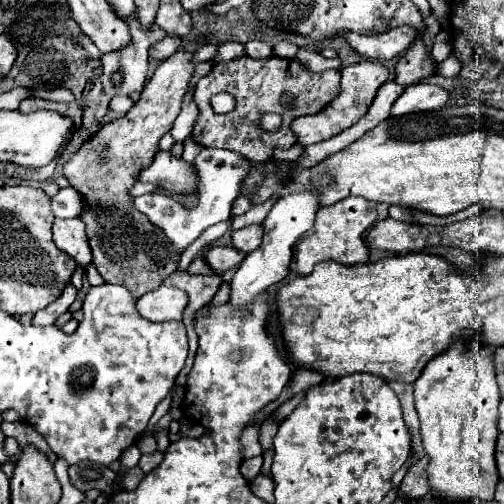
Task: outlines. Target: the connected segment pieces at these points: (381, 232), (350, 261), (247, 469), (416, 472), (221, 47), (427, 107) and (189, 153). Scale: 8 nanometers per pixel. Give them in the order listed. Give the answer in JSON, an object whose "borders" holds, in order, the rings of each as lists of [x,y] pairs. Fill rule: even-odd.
{"borders":[[[[386,218],[382,222],[376,222],[376,226],[368,232],[366,244],[370,250],[386,250],[386,252],[416,252],[426,248],[428,238],[420,232],[420,226],[416,224],[400,224],[398,220]]],[[[344,198],[332,206],[324,206],[316,214],[316,224],[298,240],[294,248],[294,258],[290,264],[292,272],[298,272],[302,276],[312,274],[312,268],[316,262],[334,260],[344,266],[356,266],[364,264],[370,258],[368,248],[364,248],[364,234],[374,226],[376,222],[376,204],[364,200],[364,198]]],[[[256,456],[256,458],[248,458],[248,460],[244,460],[240,468],[242,468],[242,476],[244,476],[248,482],[252,482],[252,480],[258,476],[260,468],[262,468],[262,456]]],[[[428,456],[420,458],[416,464],[412,464],[400,484],[400,492],[412,500],[420,500],[420,496],[426,496],[430,492],[428,478],[426,478],[426,466],[428,466]]],[[[220,42],[218,44],[218,54],[214,56],[214,60],[218,62],[226,62],[226,60],[236,60],[236,58],[242,58],[246,56],[246,48],[244,44],[240,42]]],[[[412,84],[404,94],[392,104],[390,116],[404,116],[416,112],[440,110],[448,102],[448,92],[432,84]]],[[[191,137],[187,138],[184,143],[184,150],[182,153],[182,159],[189,164],[192,164],[194,158],[198,155],[198,152],[202,149],[202,146],[197,142],[194,142]]]]}

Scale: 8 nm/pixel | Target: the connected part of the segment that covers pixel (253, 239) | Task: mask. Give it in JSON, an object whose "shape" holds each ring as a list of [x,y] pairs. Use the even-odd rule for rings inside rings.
{"shape":[[[252,224],[252,226],[246,226],[242,230],[232,232],[232,242],[234,242],[234,246],[238,250],[250,254],[250,252],[254,252],[258,248],[262,236],[264,236],[264,228],[260,224]]]}

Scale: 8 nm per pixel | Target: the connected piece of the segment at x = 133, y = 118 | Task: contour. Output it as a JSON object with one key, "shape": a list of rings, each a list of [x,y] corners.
{"shape":[[[202,42],[186,44],[180,52],[164,60],[144,86],[140,100],[132,106],[132,110],[142,112],[128,112],[126,116],[104,124],[72,154],[62,170],[70,186],[84,198],[84,210],[78,218],[86,224],[92,264],[106,282],[126,286],[134,296],[144,296],[144,292],[160,288],[162,280],[176,270],[180,260],[162,230],[142,212],[132,208],[130,188],[136,182],[136,172],[152,164],[160,138],[172,128],[172,122],[180,114],[182,96],[188,92],[188,80],[194,70],[190,58],[200,46]]]}

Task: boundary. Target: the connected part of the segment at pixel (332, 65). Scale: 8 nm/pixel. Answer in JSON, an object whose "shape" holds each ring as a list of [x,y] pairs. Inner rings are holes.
{"shape":[[[298,50],[296,58],[298,58],[298,62],[300,62],[300,64],[302,64],[306,70],[310,70],[310,72],[340,70],[340,68],[342,68],[342,64],[340,64],[340,60],[338,60],[338,58],[334,58],[334,60],[326,60],[326,58],[324,58],[322,54],[318,54],[318,52]]]}

